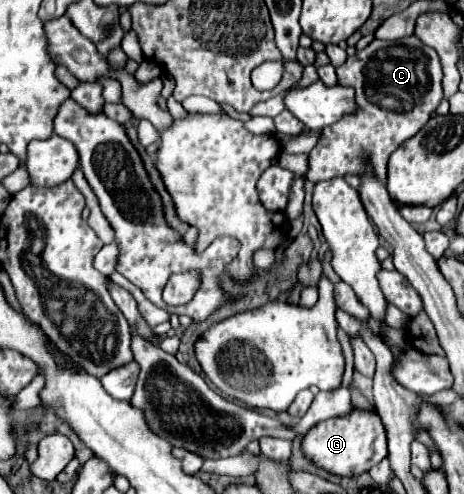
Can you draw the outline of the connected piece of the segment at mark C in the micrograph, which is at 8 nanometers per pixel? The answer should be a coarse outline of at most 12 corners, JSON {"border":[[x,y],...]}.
{"border":[[375,39],[337,67],[359,111],[323,129],[307,179],[359,175],[443,99],[435,49]]}

